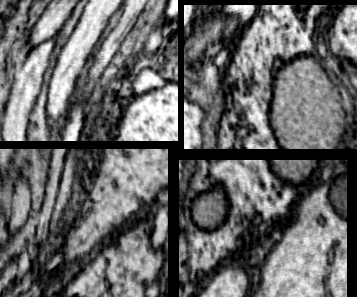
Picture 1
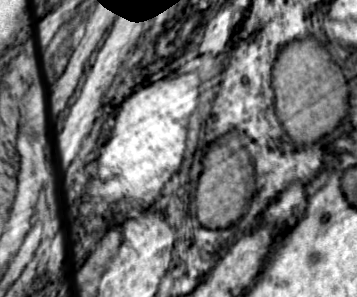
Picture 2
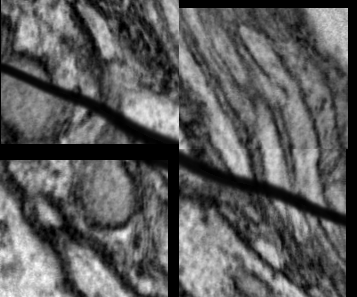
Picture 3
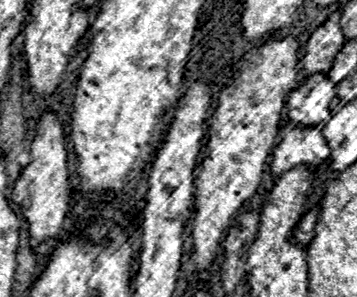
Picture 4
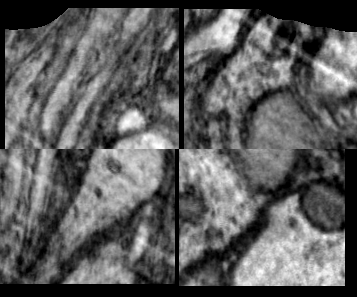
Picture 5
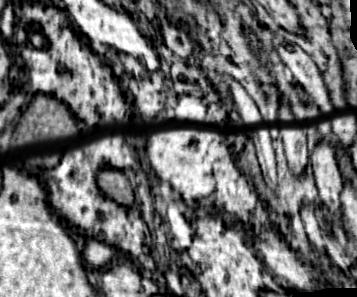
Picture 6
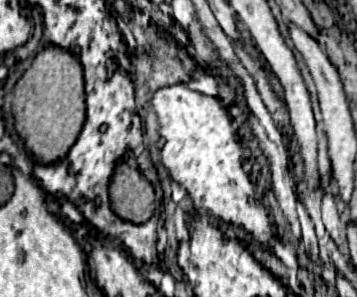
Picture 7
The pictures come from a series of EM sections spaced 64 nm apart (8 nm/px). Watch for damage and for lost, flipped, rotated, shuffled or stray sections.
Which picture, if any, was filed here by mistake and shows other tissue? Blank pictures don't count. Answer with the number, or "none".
4

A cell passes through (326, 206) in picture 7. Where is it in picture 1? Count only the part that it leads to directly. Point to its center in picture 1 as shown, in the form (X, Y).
(22, 196)

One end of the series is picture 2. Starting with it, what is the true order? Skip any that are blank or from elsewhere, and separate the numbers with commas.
2, 3, 7, 1, 5, 6

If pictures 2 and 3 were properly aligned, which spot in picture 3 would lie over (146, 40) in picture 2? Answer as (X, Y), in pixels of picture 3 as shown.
(165, 41)

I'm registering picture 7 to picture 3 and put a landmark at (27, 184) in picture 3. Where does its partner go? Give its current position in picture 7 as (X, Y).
(48, 180)

